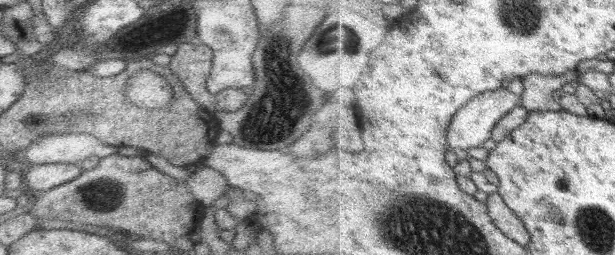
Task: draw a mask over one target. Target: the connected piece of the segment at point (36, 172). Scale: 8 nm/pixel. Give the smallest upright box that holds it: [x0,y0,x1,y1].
[21,163,83,195]

